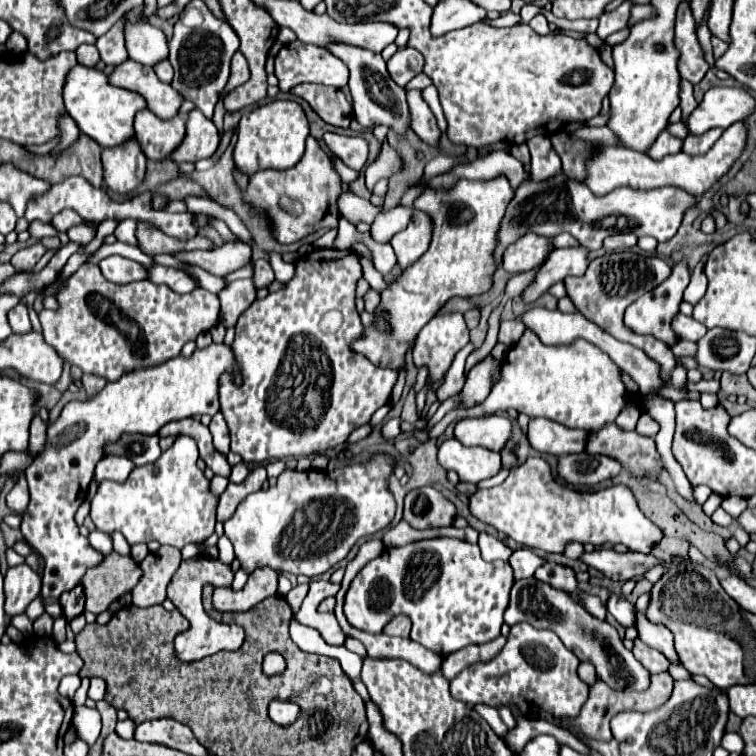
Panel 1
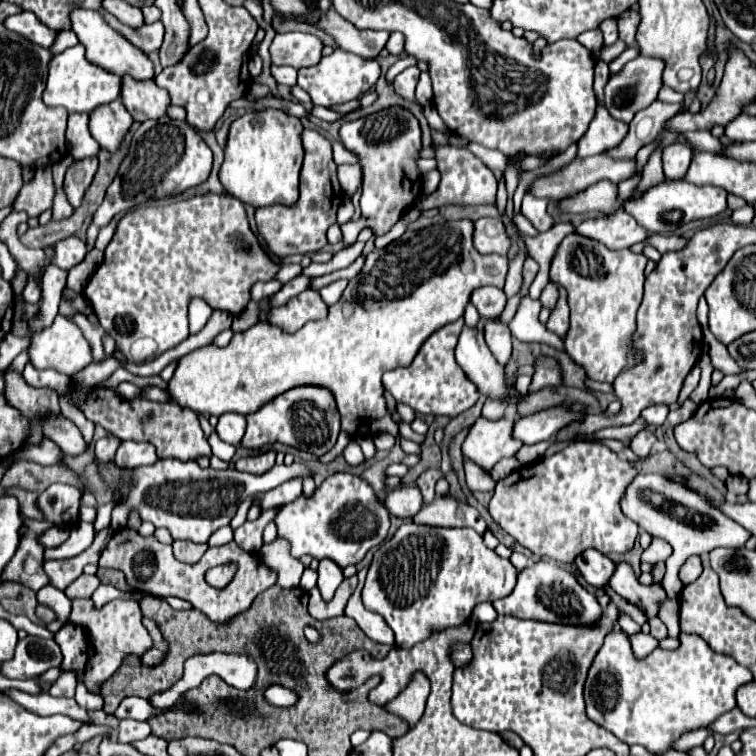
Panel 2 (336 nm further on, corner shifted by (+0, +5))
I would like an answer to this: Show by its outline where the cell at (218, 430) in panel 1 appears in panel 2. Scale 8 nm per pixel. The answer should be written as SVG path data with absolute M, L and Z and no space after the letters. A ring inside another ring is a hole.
M223 414L219 416L219 424L215 426L219 438L233 446L239 446L239 440L245 432L245 416L243 414Z

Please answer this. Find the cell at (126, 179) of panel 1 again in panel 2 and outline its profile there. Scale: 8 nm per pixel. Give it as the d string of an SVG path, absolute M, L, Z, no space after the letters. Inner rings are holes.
M115 100L107 106L99 106L99 110L91 114L89 130L91 130L91 136L99 142L99 146L113 154L119 150L131 124L133 124L131 114L127 112L121 100Z

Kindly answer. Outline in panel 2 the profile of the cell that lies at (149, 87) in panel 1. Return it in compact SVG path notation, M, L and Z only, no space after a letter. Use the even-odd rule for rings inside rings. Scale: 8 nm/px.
M77 8L71 12L71 30L77 34L79 42L85 46L87 50L87 60L101 66L103 70L109 70L117 76L131 76L137 80L153 80L155 72L153 72L153 62L149 60L147 54L143 54L139 48L135 48L133 44L129 44L119 32L115 32L113 28L107 26L107 22L101 18L99 12L95 10L83 10Z

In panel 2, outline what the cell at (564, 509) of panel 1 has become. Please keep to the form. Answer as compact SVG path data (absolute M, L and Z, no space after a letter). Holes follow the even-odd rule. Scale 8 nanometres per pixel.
M575 442L499 480L489 502L489 514L507 534L539 558L573 564L587 548L603 554L623 554L633 548L639 534L637 524L619 510L619 498L623 498L627 482L635 476L637 470L627 460L619 460L607 446Z

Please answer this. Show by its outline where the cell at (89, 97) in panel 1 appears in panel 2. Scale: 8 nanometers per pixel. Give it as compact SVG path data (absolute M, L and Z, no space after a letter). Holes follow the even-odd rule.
M81 44L63 50L53 56L49 64L49 78L43 92L43 102L47 106L63 106L67 112L85 112L91 114L97 106L113 102L121 96L121 78L91 64L85 58L85 48Z

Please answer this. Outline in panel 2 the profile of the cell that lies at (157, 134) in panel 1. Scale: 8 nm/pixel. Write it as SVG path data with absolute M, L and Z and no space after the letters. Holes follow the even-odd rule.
M123 78L121 100L137 122L163 118L167 114L167 108L171 106L169 94L153 80L139 82L135 78Z

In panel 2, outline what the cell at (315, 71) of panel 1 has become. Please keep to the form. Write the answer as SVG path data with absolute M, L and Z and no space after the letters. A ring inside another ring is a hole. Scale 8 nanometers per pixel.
M335 48L331 56L321 58L319 66L303 68L297 72L299 72L297 84L311 96L311 102L315 106L331 108L331 106L349 102L353 98L359 98L361 94L371 90L375 86L377 78L381 76L381 66L377 60L363 60L361 56L355 56L355 54L349 54L349 52Z

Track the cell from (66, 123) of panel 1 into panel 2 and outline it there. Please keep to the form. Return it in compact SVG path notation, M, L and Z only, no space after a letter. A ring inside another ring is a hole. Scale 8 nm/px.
M97 158L75 160L65 174L65 194L73 208L77 208L85 196L85 190L91 186L97 172Z

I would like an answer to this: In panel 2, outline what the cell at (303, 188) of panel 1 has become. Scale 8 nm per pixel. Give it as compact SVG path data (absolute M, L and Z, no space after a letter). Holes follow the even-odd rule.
M303 130L305 160L301 168L301 198L295 206L265 206L255 210L255 222L271 254L285 258L289 254L311 254L327 246L327 228L335 224L343 192L337 182L337 164L333 162L331 142L317 130Z

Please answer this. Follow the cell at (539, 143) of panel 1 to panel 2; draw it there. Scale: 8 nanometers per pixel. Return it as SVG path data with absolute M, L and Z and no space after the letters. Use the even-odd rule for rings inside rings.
M641 56L641 58L627 62L625 68L619 74L613 74L605 86L605 106L609 106L609 114L615 120L629 124L639 110L647 108L657 98L657 92L663 86L661 84L663 68L665 68L663 60L657 60L657 58L643 58Z

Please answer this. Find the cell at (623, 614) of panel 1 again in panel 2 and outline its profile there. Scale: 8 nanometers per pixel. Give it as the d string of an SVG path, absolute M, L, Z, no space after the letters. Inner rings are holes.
M593 548L579 554L575 564L577 564L579 572L583 574L585 582L595 588L601 588L601 590L607 586L607 578L611 578L611 574L615 572L615 564L605 554L601 554Z

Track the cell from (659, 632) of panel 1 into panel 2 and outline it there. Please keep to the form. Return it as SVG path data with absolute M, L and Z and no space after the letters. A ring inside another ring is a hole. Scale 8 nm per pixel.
M617 564L617 570L611 576L609 586L627 602L645 612L647 618L655 618L659 614L659 606L667 600L667 592L661 582L653 582L649 586L641 584L635 578L629 564Z

